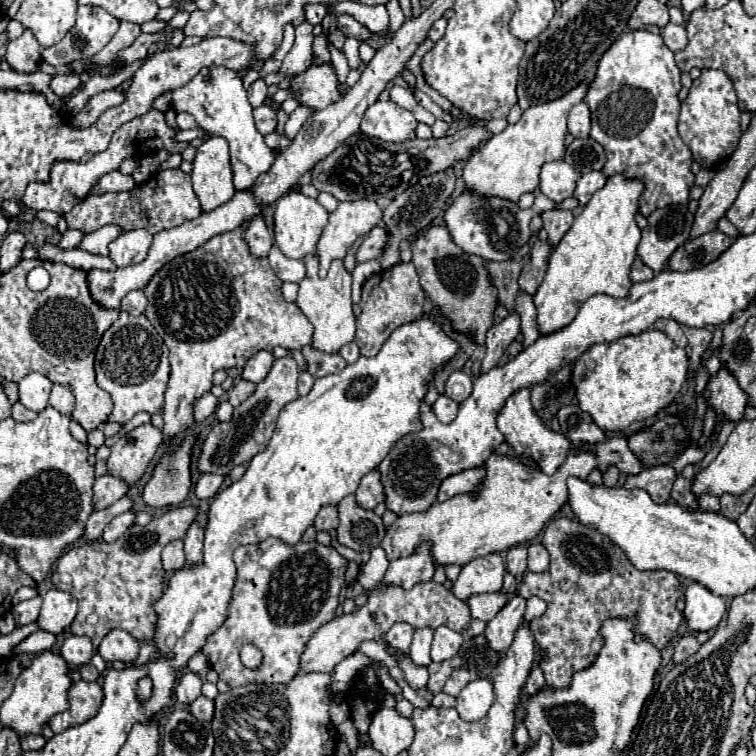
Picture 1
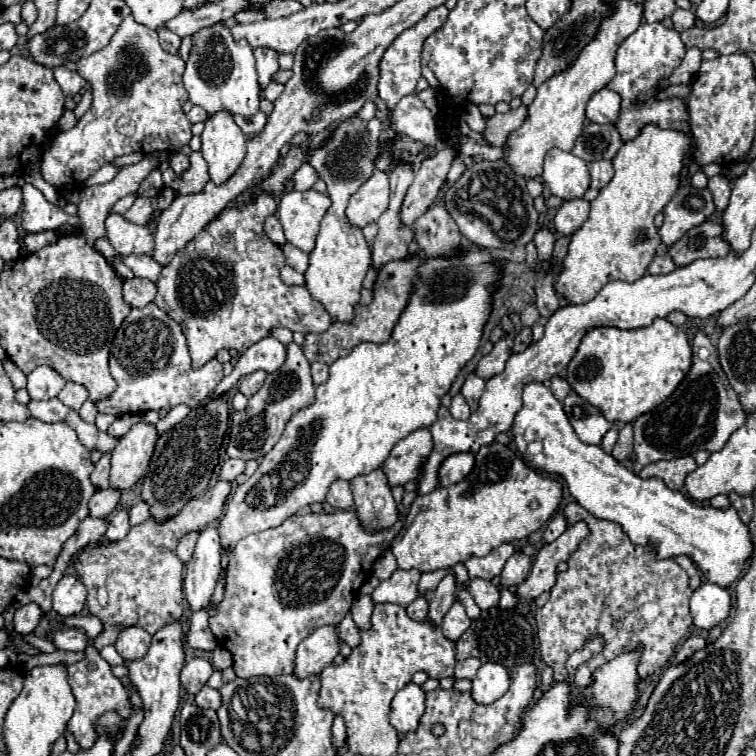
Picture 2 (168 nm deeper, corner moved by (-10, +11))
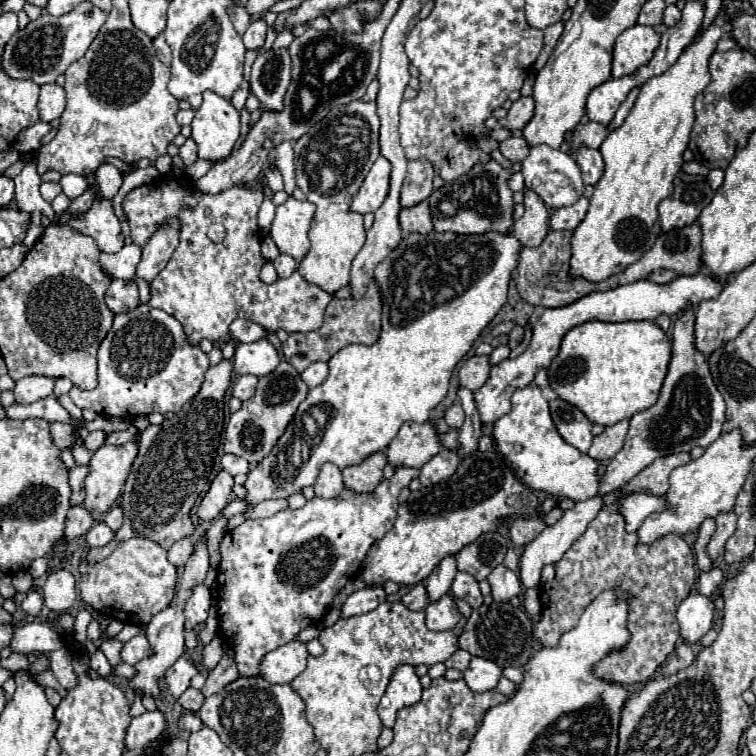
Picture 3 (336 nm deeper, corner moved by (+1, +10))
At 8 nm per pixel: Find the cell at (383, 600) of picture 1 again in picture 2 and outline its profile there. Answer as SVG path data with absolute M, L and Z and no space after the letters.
M324 625L310 633L296 649L294 657L294 675L304 679L318 675L326 665L334 661L340 653L340 643L334 625Z

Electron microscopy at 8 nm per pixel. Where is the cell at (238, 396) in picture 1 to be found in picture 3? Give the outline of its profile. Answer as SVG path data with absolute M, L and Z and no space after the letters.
M237 376L233 380L231 392L239 400L249 400L255 394L255 386L257 386L257 376Z

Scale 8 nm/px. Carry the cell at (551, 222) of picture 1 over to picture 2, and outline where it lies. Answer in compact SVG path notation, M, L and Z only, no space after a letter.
M586 199L564 201L562 207L556 211L554 227L560 235L572 235L588 219L588 213L590 213L590 203Z

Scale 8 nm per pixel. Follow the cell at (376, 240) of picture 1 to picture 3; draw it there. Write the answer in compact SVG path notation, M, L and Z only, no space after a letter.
M427 158L409 160L409 172L401 188L401 208L411 208L427 200L433 192L435 168Z

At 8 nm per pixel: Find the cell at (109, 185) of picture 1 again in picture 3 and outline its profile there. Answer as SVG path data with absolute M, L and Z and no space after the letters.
M67 174L67 176L63 176L61 178L61 188L63 188L63 192L73 200L73 198L77 198L77 196L81 196L85 190L87 190L87 178L85 176L79 176L79 174Z

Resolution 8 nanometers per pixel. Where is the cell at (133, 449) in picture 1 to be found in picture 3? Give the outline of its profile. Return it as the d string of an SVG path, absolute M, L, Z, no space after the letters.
M127 442L121 446L101 446L93 454L89 462L91 472L85 478L87 498L83 506L93 514L95 520L103 520L101 514L105 514L109 506L121 496L135 456L137 442Z

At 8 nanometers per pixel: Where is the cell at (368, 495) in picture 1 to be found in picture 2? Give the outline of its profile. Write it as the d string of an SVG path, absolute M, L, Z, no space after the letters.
M416 429L408 437L398 441L390 457L382 465L390 487L406 485L412 479L418 479L420 465L424 465L430 451L432 435L428 429Z

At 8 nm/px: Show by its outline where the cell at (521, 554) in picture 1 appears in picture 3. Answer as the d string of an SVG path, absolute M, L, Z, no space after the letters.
M499 564L491 574L489 574L489 584L491 584L491 594L495 602L507 602L513 596L521 594L521 582L519 576L509 570L505 564Z

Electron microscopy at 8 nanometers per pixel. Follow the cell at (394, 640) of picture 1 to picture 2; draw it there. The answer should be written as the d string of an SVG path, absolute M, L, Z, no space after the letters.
M416 597L408 607L406 607L408 615L416 621L424 621L428 617L428 599L426 597Z

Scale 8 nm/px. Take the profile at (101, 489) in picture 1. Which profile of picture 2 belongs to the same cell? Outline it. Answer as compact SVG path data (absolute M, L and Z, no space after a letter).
M104 489L104 491L96 491L88 503L88 511L90 511L90 517L98 517L98 519L104 519L108 517L116 505L120 501L120 491L116 489Z

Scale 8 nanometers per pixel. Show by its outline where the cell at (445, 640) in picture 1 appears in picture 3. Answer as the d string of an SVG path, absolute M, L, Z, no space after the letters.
M447 594L437 602L431 602L425 610L427 614L427 628L433 632L443 632L443 630L453 630L461 618L453 598Z

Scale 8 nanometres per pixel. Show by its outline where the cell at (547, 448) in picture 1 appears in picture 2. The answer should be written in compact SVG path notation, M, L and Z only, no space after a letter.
M528 383L524 387L524 407L514 417L512 435L516 449L532 464L529 466L560 475L566 481L570 495L588 513L598 519L620 523L634 543L654 545L662 559L690 555L704 577L720 587L728 587L740 577L744 561L752 555L752 541L750 531L740 521L736 509L730 507L720 511L714 507L700 507L680 491L670 491L662 479L642 479L620 465L612 455L604 453L602 447L582 443L576 437L562 403L544 383Z

